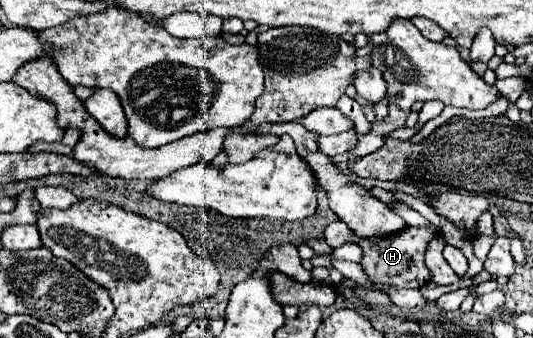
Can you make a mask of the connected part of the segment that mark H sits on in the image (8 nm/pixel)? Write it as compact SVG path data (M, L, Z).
M337 220L331 222L325 228L325 238L327 244L331 248L341 246L345 242L357 242L363 248L363 258L361 258L361 268L363 272L369 276L369 280L377 286L389 286L393 290L407 290L407 288L421 288L425 284L431 282L431 270L425 264L425 250L427 244L439 234L439 228L435 224L423 226L423 228L415 228L415 226L407 226L395 234L387 234L387 236L371 236L371 238L359 238L355 234L351 234L351 228Z

